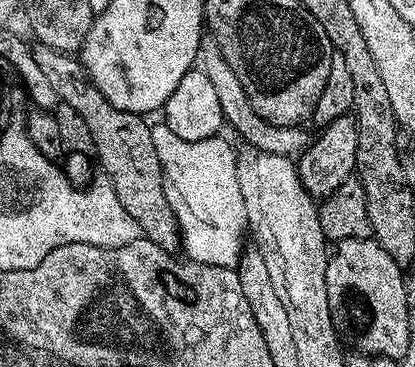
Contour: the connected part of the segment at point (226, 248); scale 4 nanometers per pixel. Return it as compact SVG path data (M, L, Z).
M159 122L159 125L156 123L151 133L163 171L163 189L175 216L179 219L179 235L186 259L195 260L198 264L238 269L239 260L245 251L243 236L245 240L249 229L245 214L245 198L241 198L241 186L237 182L236 149L231 149L230 142L223 140L222 135L210 136L197 142L177 138L177 134L173 134L173 130L169 130L165 122Z

